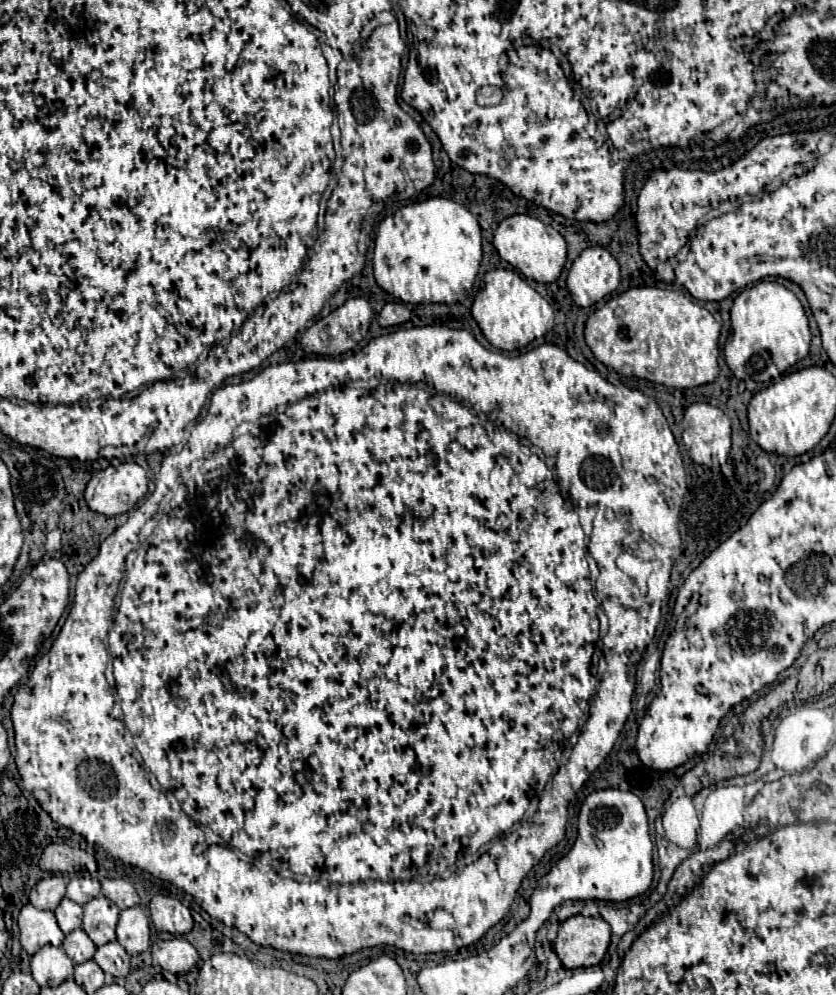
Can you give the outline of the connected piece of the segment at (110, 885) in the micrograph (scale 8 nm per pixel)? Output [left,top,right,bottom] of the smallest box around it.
[101,878,139,910]

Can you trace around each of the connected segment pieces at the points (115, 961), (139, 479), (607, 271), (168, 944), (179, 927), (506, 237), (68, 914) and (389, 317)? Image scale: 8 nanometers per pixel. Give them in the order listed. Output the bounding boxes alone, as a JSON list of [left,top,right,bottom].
[[93,942,129,978],[85,462,147,516],[567,246,619,306],[151,938,197,974],[151,896,193,936],[493,214,567,284],[53,898,83,934],[379,302,411,326]]

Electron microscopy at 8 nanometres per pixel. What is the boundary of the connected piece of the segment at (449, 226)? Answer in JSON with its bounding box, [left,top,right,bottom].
[373,198,481,304]

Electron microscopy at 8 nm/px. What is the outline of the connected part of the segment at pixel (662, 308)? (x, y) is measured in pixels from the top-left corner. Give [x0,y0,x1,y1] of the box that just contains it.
[585,288,719,388]

